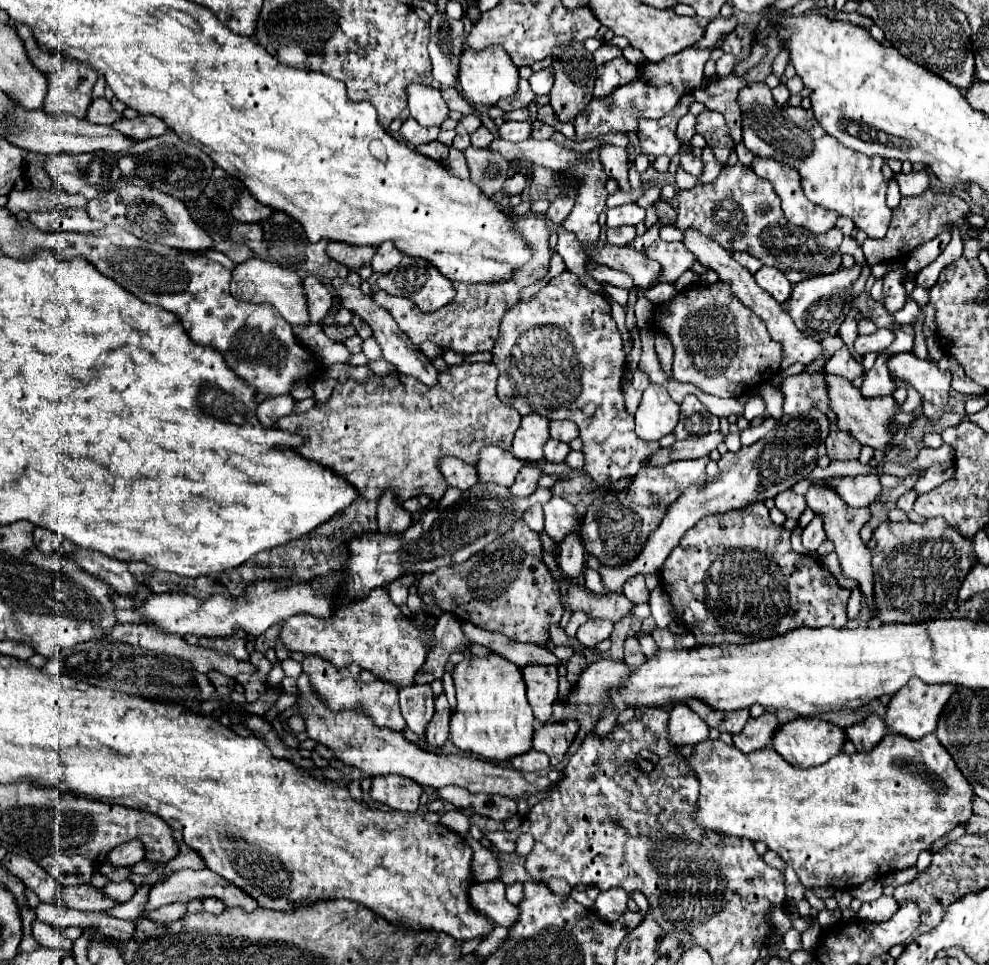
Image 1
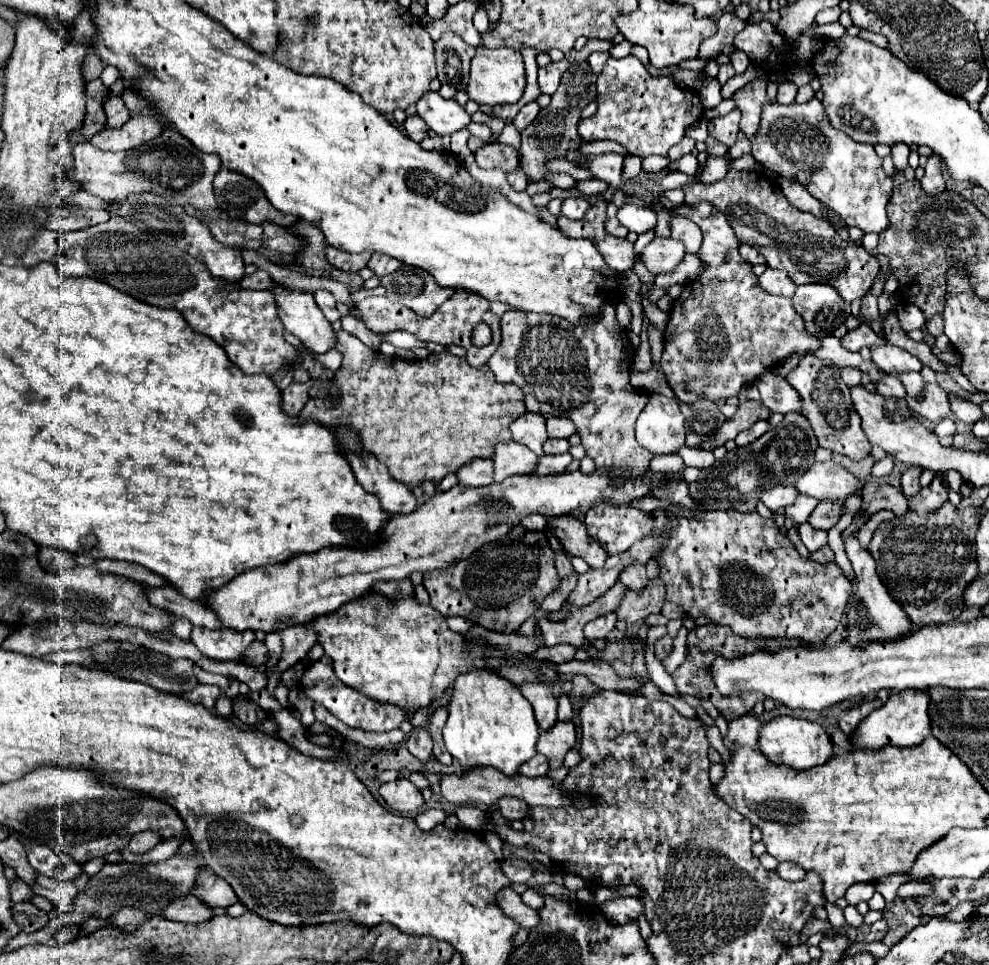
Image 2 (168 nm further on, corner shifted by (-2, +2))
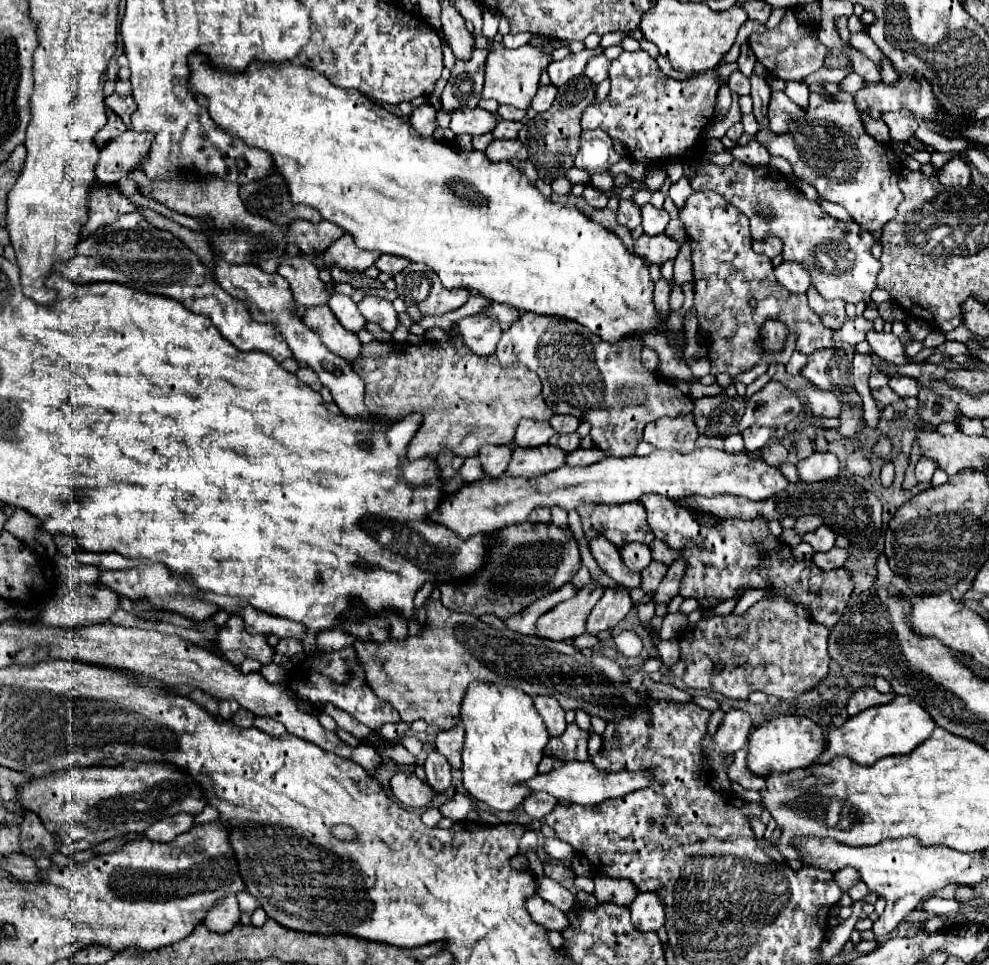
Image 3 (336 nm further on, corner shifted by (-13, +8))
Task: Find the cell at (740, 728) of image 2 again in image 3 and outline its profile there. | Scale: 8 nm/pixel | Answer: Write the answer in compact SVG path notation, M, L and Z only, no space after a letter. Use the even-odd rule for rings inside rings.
M742 710L726 712L716 734L712 736L714 750L718 754L726 754L726 752L736 752L740 748L746 748L750 728L752 728L752 720L746 712Z

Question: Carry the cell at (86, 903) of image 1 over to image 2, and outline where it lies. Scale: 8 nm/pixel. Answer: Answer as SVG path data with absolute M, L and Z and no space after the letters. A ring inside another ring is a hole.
M47 876L37 878L37 884L33 884L33 892L51 900L59 912L71 912L73 910L73 902L79 894L79 890L75 888L73 882L59 882Z

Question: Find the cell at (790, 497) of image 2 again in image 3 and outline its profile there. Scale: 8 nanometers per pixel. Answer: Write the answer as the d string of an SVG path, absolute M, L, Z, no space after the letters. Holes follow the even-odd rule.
M702 448L688 454L674 450L652 450L644 458L628 456L614 458L608 456L604 462L592 466L572 468L562 466L552 474L544 474L538 482L528 482L524 478L502 476L494 480L478 480L464 484L462 490L444 498L444 502L432 512L432 520L448 526L460 538L470 538L474 534L490 534L502 530L510 524L526 522L528 514L536 506L560 506L564 510L578 508L580 504L624 504L634 502L642 494L660 494L670 500L688 498L688 496L744 496L748 500L766 500L782 492L788 486L788 480L780 474L776 466L768 466L760 458L748 454L728 454L716 448Z

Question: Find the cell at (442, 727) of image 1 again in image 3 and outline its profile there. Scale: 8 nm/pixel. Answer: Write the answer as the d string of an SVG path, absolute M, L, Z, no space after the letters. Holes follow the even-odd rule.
M456 726L456 730L450 730L450 732L440 732L436 736L434 746L442 756L446 756L446 760L450 762L454 770L462 768L462 748L464 748L464 728L462 726Z

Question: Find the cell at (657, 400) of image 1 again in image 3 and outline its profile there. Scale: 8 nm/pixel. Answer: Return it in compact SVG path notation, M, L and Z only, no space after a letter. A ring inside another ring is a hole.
M676 416L676 418L658 418L644 428L644 442L658 450L694 450L698 438L698 428L694 416Z

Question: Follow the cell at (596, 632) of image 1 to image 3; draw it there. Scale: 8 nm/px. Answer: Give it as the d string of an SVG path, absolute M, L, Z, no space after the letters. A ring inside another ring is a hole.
M614 586L614 588L604 588L602 598L586 618L586 634L600 634L604 630L614 628L630 610L634 608L632 598L628 588L624 586Z

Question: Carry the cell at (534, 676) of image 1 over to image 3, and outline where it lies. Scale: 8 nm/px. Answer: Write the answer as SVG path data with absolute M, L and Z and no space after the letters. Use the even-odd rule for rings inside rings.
M536 696L534 698L534 706L538 710L538 714L542 716L546 728L548 728L548 734L554 738L554 736L560 736L564 730L566 730L566 720L564 720L564 710L558 702L554 702L554 698L540 698Z

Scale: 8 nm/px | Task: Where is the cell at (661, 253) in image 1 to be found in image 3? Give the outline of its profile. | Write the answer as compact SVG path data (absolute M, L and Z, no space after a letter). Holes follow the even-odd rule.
M642 234L634 242L634 254L640 258L646 258L650 264L664 264L666 260L674 260L678 254L678 242L668 238L666 234L660 236L648 236Z

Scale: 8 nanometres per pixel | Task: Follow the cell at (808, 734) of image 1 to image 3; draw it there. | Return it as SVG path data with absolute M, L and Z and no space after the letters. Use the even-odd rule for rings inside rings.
M776 716L750 732L746 766L756 776L768 776L768 772L792 772L796 768L812 766L824 752L826 734L822 728L804 716Z

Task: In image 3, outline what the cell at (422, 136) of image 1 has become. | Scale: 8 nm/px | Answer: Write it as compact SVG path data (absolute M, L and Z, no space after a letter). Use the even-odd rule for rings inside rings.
M428 102L414 108L410 114L410 126L424 138L432 136L434 126L436 126L436 110Z

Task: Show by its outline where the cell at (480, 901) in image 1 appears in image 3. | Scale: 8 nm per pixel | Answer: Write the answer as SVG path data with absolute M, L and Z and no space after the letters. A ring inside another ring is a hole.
M534 894L532 898L528 898L526 910L534 918L534 922L538 922L546 930L562 932L562 930L568 928L568 916L562 910L558 910L556 906L552 906L550 902L542 900L538 894Z

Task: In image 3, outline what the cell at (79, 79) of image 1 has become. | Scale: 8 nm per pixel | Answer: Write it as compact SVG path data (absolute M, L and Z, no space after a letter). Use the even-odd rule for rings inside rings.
M108 110L106 114L108 114L108 124L106 124L106 126L96 134L96 138L94 138L94 144L96 144L98 148L102 148L106 142L114 140L116 136L120 136L122 132L128 130L126 124L122 122L122 118L120 118L118 114L114 114L112 110Z

